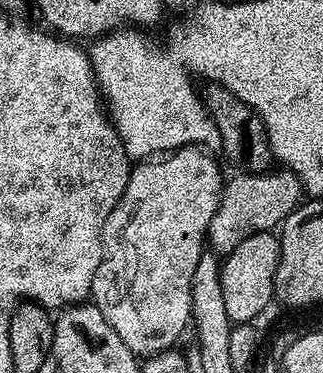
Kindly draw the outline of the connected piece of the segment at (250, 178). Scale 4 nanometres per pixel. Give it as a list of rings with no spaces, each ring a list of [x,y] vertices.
[[[272,168],[262,174],[240,172],[237,178],[229,177],[225,181],[224,191],[220,194],[220,203],[214,212],[214,220],[210,220],[208,238],[210,239],[211,253],[217,256],[227,256],[230,252],[234,252],[234,248],[238,248],[238,244],[242,244],[242,240],[246,240],[255,234],[266,234],[275,231],[296,211],[301,202],[302,187],[298,176],[294,176],[292,170]]]

